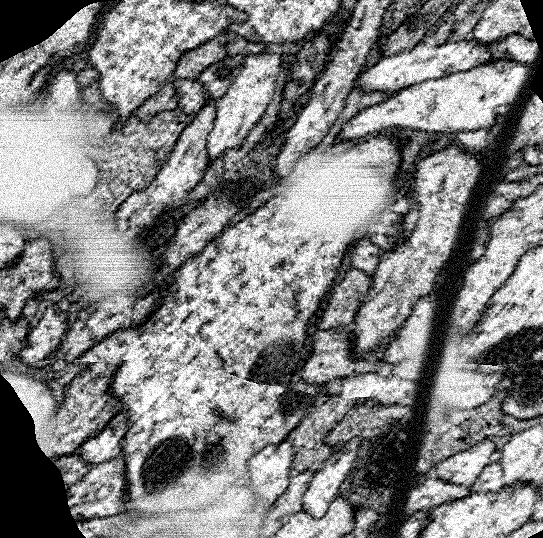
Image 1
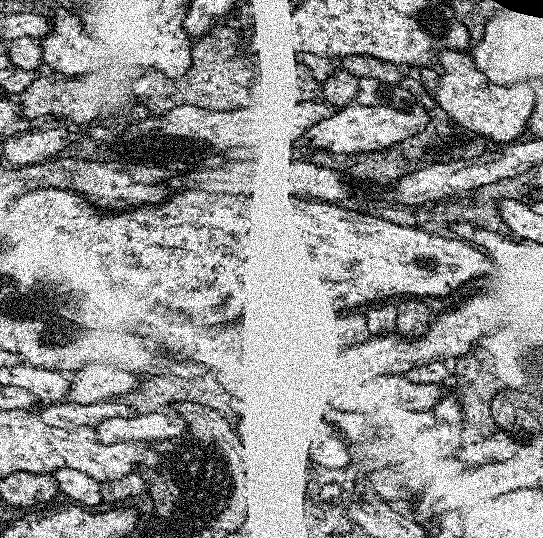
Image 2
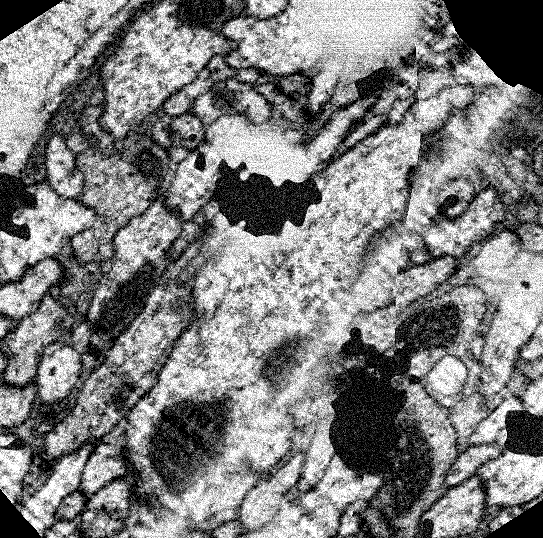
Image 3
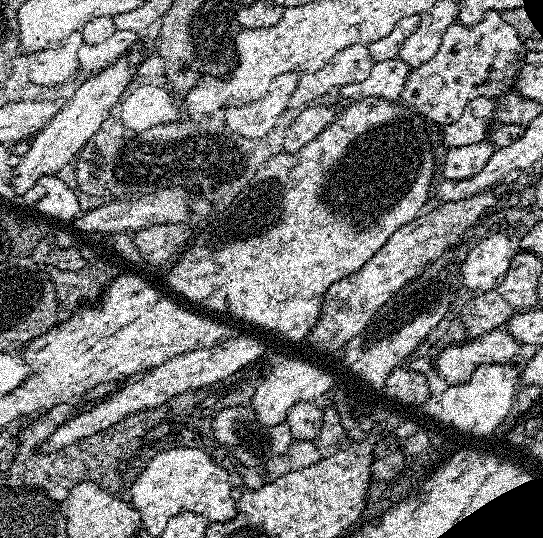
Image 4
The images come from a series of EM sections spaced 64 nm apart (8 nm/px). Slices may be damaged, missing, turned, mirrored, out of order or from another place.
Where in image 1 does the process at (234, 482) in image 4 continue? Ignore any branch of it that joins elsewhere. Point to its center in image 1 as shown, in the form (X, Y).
(288, 15)

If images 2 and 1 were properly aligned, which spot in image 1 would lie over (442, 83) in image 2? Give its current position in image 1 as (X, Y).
(256, 26)

